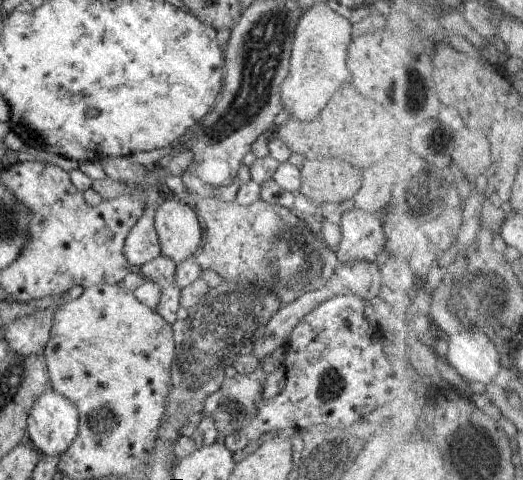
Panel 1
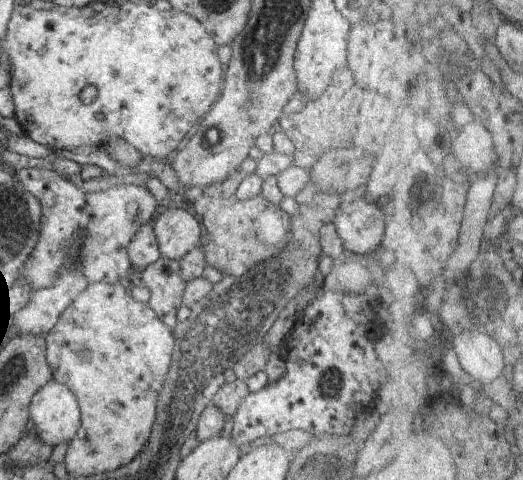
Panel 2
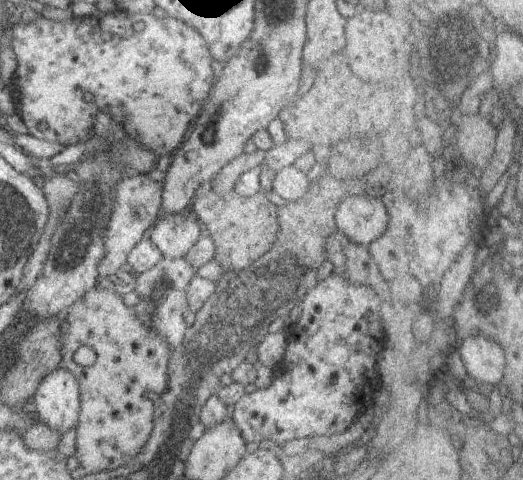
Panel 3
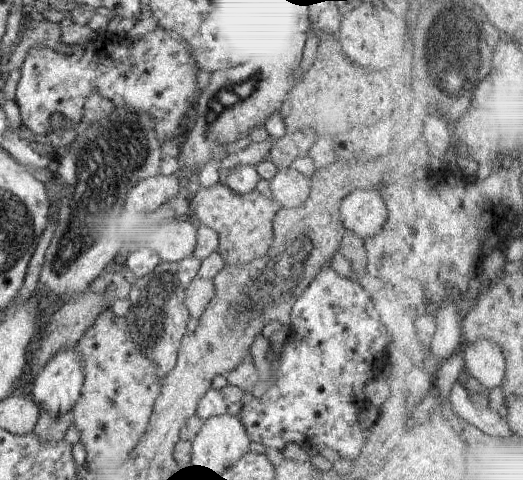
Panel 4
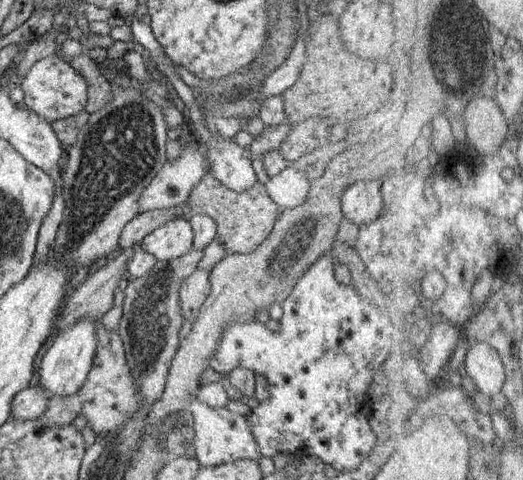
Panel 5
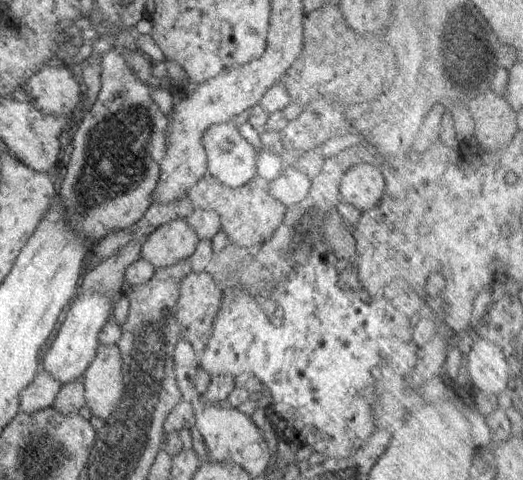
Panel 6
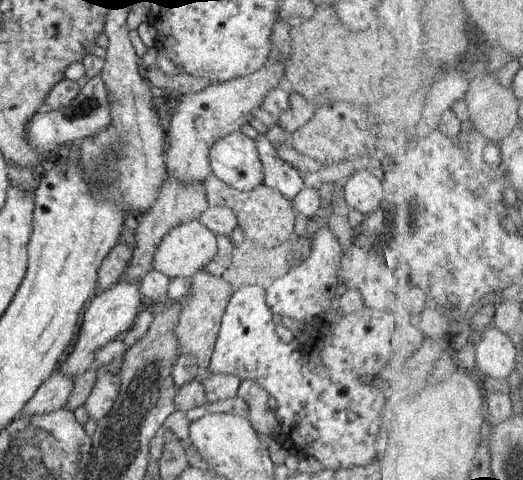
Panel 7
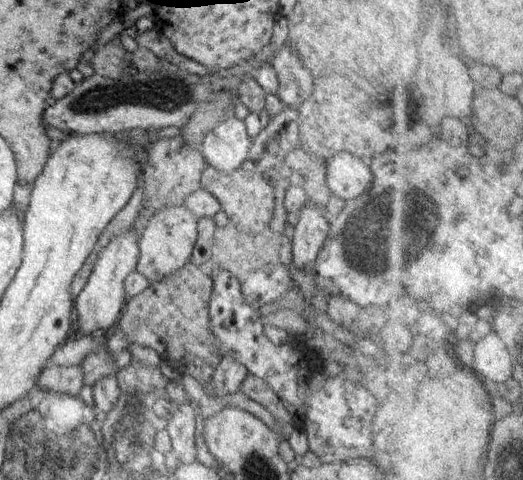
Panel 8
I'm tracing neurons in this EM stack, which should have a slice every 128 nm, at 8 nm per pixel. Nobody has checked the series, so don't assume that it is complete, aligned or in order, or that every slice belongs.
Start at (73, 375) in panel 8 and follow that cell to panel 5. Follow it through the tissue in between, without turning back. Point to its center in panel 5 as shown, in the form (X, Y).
(30, 404)

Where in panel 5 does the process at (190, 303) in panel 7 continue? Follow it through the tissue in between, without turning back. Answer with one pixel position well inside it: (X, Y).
(194, 291)

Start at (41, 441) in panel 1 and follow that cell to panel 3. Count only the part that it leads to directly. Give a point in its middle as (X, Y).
(57, 399)

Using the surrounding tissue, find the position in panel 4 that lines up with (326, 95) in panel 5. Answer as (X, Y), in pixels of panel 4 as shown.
(326, 94)

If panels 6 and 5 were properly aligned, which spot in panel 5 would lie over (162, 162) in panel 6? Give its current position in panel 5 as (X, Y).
(164, 159)

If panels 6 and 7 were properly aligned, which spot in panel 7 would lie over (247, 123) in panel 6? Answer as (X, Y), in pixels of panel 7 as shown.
(251, 131)

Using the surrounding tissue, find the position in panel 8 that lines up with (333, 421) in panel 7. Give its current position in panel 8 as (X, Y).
(334, 414)

